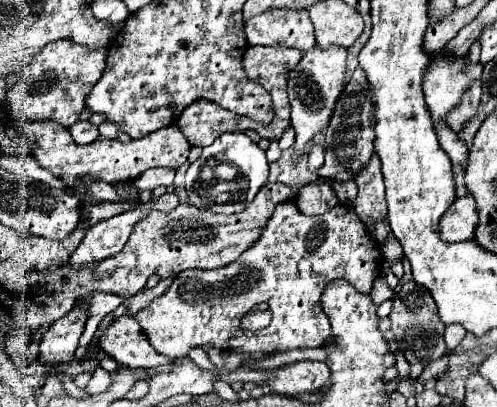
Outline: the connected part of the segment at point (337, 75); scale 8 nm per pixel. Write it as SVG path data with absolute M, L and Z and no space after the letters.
M313 46L307 50L301 58L301 62L289 72L287 80L287 94L291 104L291 124L295 128L295 140L297 150L303 154L303 144L317 132L323 130L323 126L329 122L335 102L343 90L343 74L345 74L345 58L347 50L343 46Z

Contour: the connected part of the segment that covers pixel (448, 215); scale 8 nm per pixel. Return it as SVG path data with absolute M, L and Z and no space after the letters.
M471 196L455 198L439 222L439 234L445 242L471 240L477 226L475 200Z

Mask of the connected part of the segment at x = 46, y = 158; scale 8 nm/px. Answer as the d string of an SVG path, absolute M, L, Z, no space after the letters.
M11 116L7 120L7 126L11 126L21 138L27 140L31 156L39 162L39 166L45 170L51 170L69 188L77 188L81 182L95 182L95 180L103 180L107 184L131 182L139 174L143 174L147 168L153 168L153 166L163 166L163 168L175 170L187 160L189 146L191 146L175 124L161 128L157 132L151 132L141 140L131 140L127 144L123 144L119 140L97 138L95 142L85 144L85 146L75 144L69 130L51 120L23 122L23 120L17 120Z

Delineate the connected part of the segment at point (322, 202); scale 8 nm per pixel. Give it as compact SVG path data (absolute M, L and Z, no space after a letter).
M327 182L303 184L295 198L295 206L303 214L323 214L325 210L329 210L331 206L337 206L337 204L339 204L339 200Z

